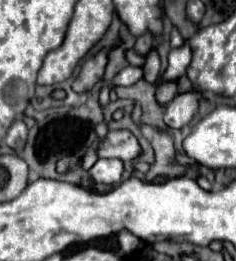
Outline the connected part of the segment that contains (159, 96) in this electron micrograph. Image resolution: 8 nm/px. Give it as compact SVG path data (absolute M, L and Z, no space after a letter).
M166 82L166 84L160 84L158 90L156 90L156 102L158 104L168 104L176 94L176 86L174 82Z

